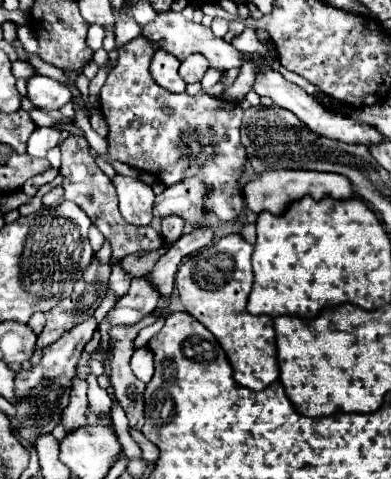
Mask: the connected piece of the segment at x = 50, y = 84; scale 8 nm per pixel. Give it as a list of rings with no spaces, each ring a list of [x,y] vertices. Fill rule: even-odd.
[[[36,74],[28,78],[28,98],[34,104],[34,108],[60,110],[66,102],[72,100],[72,94],[64,84]]]

